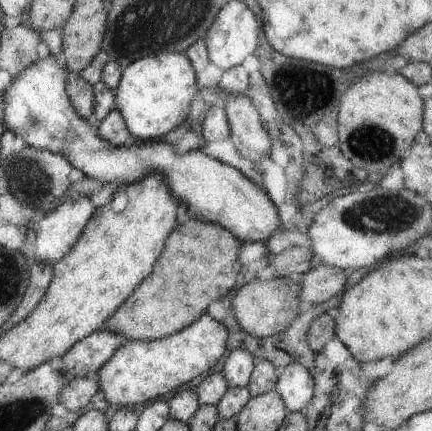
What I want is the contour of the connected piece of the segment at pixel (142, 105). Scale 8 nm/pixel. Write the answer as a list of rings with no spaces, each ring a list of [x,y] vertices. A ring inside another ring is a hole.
[[[158,52],[133,61],[122,69],[117,88],[113,92],[115,109],[95,124],[96,135],[111,146],[126,146],[131,136],[139,143],[149,143],[163,137],[187,118],[189,103],[194,99],[196,92],[195,77],[190,62],[182,53]]]

